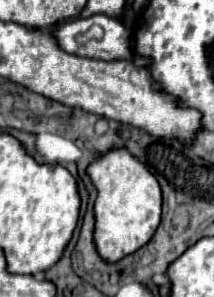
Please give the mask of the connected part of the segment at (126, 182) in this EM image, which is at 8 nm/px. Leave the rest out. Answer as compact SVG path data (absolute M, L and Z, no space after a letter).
M113 147L87 167L87 175L97 189L93 205L95 231L93 243L99 257L107 263L117 263L151 241L163 209L163 191L157 177L125 147Z

